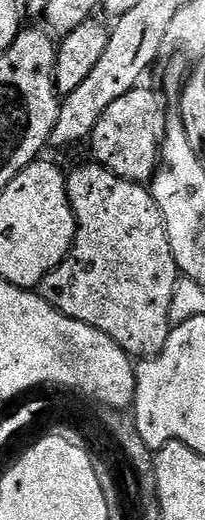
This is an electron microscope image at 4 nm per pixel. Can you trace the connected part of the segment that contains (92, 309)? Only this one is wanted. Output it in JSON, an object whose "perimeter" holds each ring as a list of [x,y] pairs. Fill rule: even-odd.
{"perimeter":[[[88,164],[89,165],[81,165],[78,169],[72,170],[70,168],[65,178],[65,182],[67,183],[67,195],[69,196],[69,202],[71,203],[73,214],[77,220],[77,234],[73,240],[71,251],[63,259],[63,263],[59,263],[59,267],[55,267],[55,271],[51,271],[41,280],[39,286],[40,295],[47,303],[51,303],[51,307],[55,307],[63,315],[67,315],[79,323],[87,323],[87,327],[95,327],[99,331],[103,331],[103,335],[107,335],[111,338],[111,340],[117,344],[124,353],[128,353],[130,357],[134,359],[154,357],[155,355],[159,355],[159,351],[163,351],[163,347],[169,338],[171,328],[169,324],[171,295],[175,295],[175,287],[179,280],[175,255],[171,255],[171,243],[167,239],[167,227],[163,223],[163,215],[155,203],[152,192],[150,192],[144,184],[123,179],[99,164]]]}

